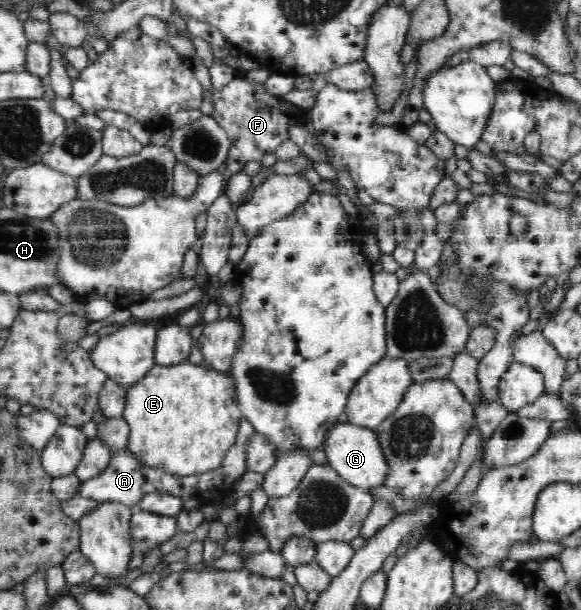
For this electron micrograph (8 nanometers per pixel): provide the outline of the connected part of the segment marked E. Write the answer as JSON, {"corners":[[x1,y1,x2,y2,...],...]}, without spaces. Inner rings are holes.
{"corners":[[185,363,170,367,155,366,149,375,127,391,124,419,131,427,127,450,145,464,188,476,219,468,227,451,235,444,245,420,238,403,238,389,230,373,213,369,209,364]]}

